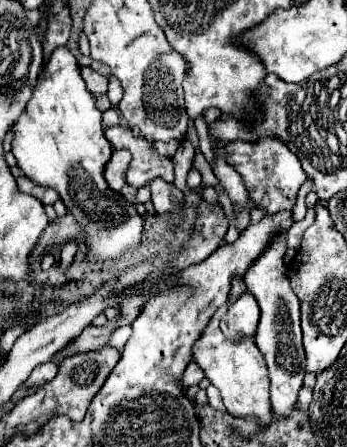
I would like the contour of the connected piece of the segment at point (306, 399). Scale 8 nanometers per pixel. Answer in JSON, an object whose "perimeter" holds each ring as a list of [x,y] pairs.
{"perimeter":[[[303,385],[298,395],[298,407],[301,411],[308,414],[309,405],[312,402],[313,389]]]}

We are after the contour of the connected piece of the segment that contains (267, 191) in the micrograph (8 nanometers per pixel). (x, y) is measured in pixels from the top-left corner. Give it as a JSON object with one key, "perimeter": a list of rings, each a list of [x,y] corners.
{"perimeter":[[[273,137],[259,139],[255,143],[251,141],[231,141],[225,147],[227,163],[237,169],[237,173],[243,177],[243,185],[247,187],[247,193],[251,197],[251,205],[257,209],[265,209],[267,213],[279,213],[293,209],[297,191],[305,183],[307,175],[303,173],[299,159],[287,149],[285,143]]]}

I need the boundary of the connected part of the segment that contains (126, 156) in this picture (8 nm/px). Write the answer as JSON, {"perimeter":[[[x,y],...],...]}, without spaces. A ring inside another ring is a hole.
{"perimeter":[[[113,151],[111,161],[107,161],[103,177],[111,191],[119,191],[125,185],[125,171],[131,161],[131,153],[127,151]]]}

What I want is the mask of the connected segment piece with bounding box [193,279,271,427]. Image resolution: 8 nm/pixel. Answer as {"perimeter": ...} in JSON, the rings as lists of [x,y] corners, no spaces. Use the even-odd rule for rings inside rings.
{"perimeter":[[[241,279],[233,281],[233,291],[231,299],[225,305],[220,307],[211,321],[207,323],[207,329],[203,329],[199,341],[193,345],[193,361],[205,371],[205,377],[215,385],[221,393],[223,405],[227,411],[235,417],[249,417],[257,415],[261,419],[261,427],[267,427],[271,421],[271,403],[269,403],[269,379],[267,379],[267,367],[263,361],[263,355],[259,353],[255,341],[247,337],[247,341],[231,341],[223,337],[219,319],[226,313],[229,305],[235,301],[245,291],[245,285]]]}

